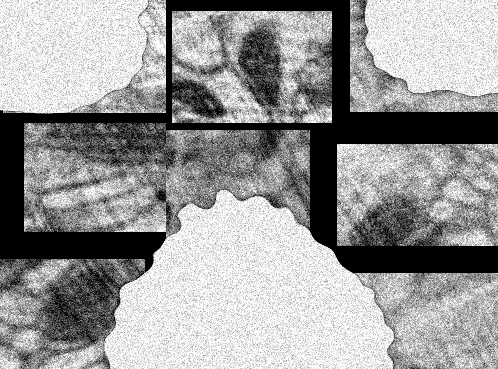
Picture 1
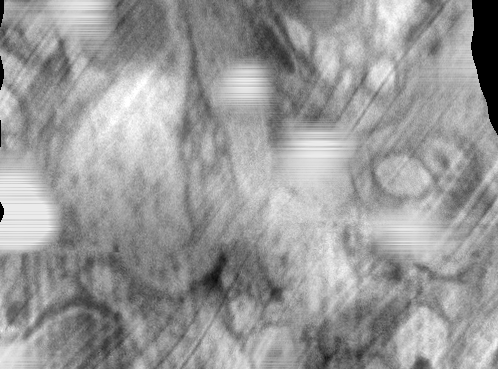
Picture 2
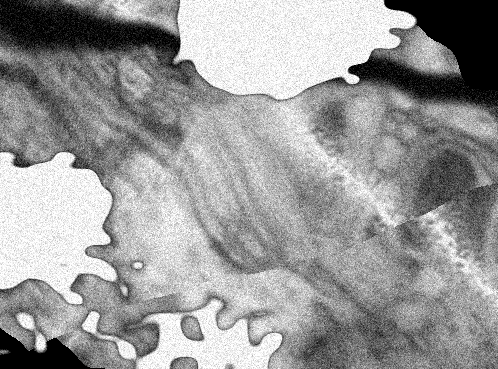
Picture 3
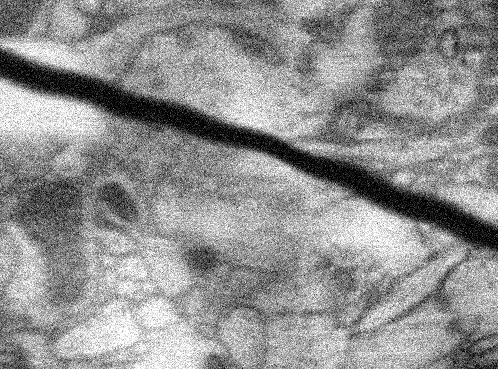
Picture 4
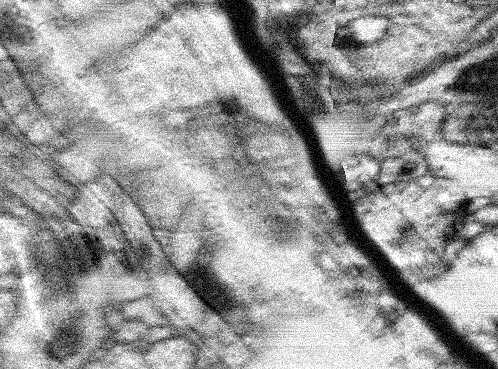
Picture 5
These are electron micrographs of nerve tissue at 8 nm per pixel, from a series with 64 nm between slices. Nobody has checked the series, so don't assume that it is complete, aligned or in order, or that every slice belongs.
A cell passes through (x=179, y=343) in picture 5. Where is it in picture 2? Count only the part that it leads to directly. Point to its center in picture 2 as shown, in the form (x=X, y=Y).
(x=382, y=75)

